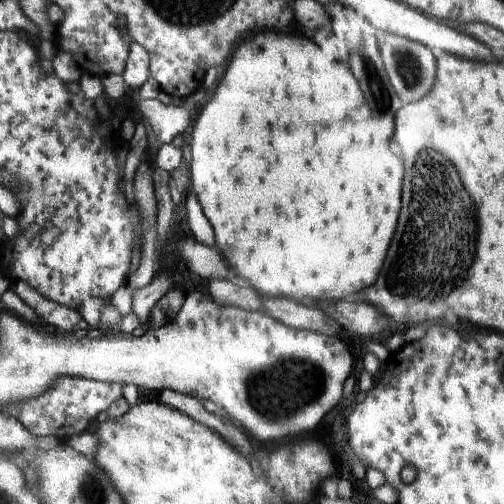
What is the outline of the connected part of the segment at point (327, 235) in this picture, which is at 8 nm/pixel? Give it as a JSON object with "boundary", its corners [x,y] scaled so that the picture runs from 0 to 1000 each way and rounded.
{"boundary":[[[611,62],[605,63],[607,69],[601,67],[524,63],[500,71],[500,79],[484,79],[484,87],[468,95],[464,115],[456,119],[437,159],[437,171],[429,175],[429,187],[405,210],[405,218],[393,226],[385,242],[389,250],[385,250],[385,298],[381,298],[385,310],[381,361],[385,361],[385,381],[401,405],[405,429],[425,452],[429,480],[440,508],[452,516],[452,524],[464,532],[462,538],[482,560],[492,556],[500,567],[508,567],[516,585],[571,587],[609,603],[643,597],[657,603],[659,597],[694,591],[690,583],[706,583],[746,560],[746,548],[770,500],[770,484],[782,468],[790,421],[794,421],[794,373],[802,353],[798,321],[774,302],[774,278],[782,266],[782,230],[790,214],[778,210],[782,179],[768,151],[758,159],[734,159],[722,171],[710,171],[710,163],[690,139],[690,127],[675,119],[675,107],[667,103],[651,107],[647,95],[639,95],[639,87],[627,83],[627,67],[623,83],[611,75]]]}

